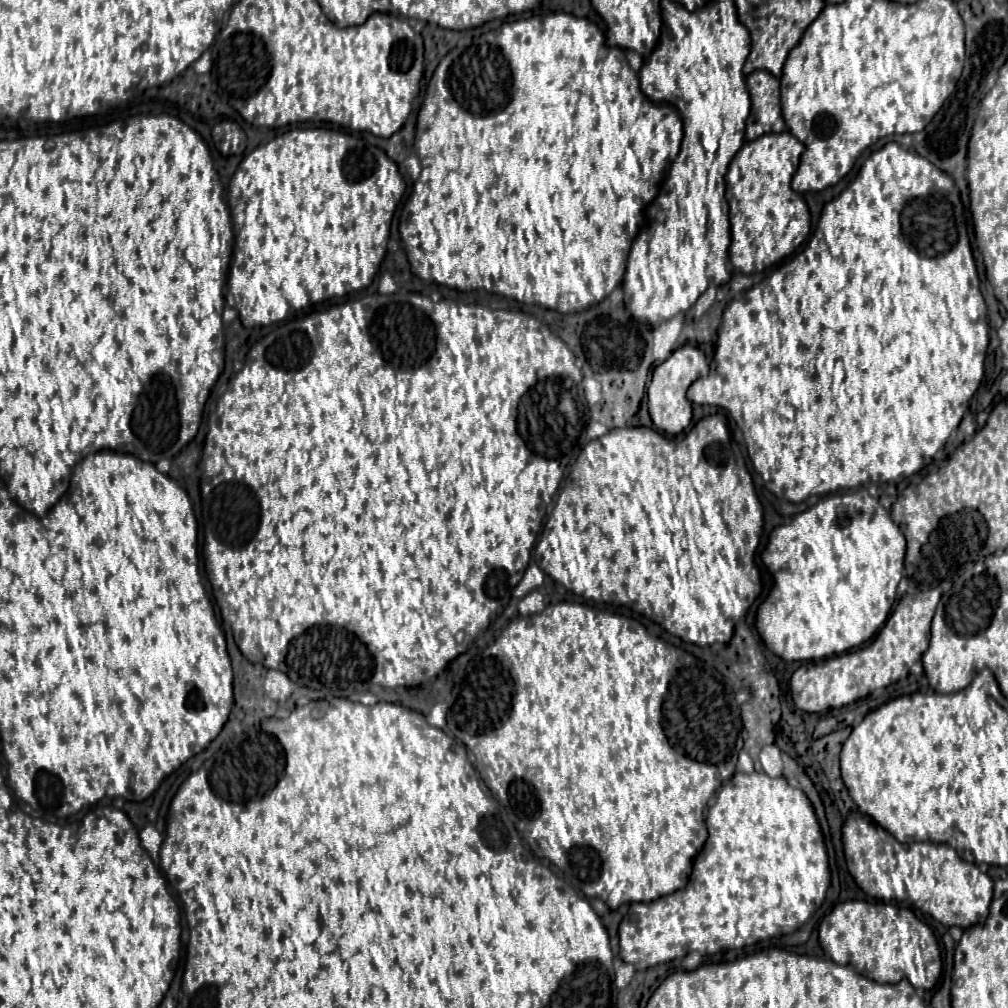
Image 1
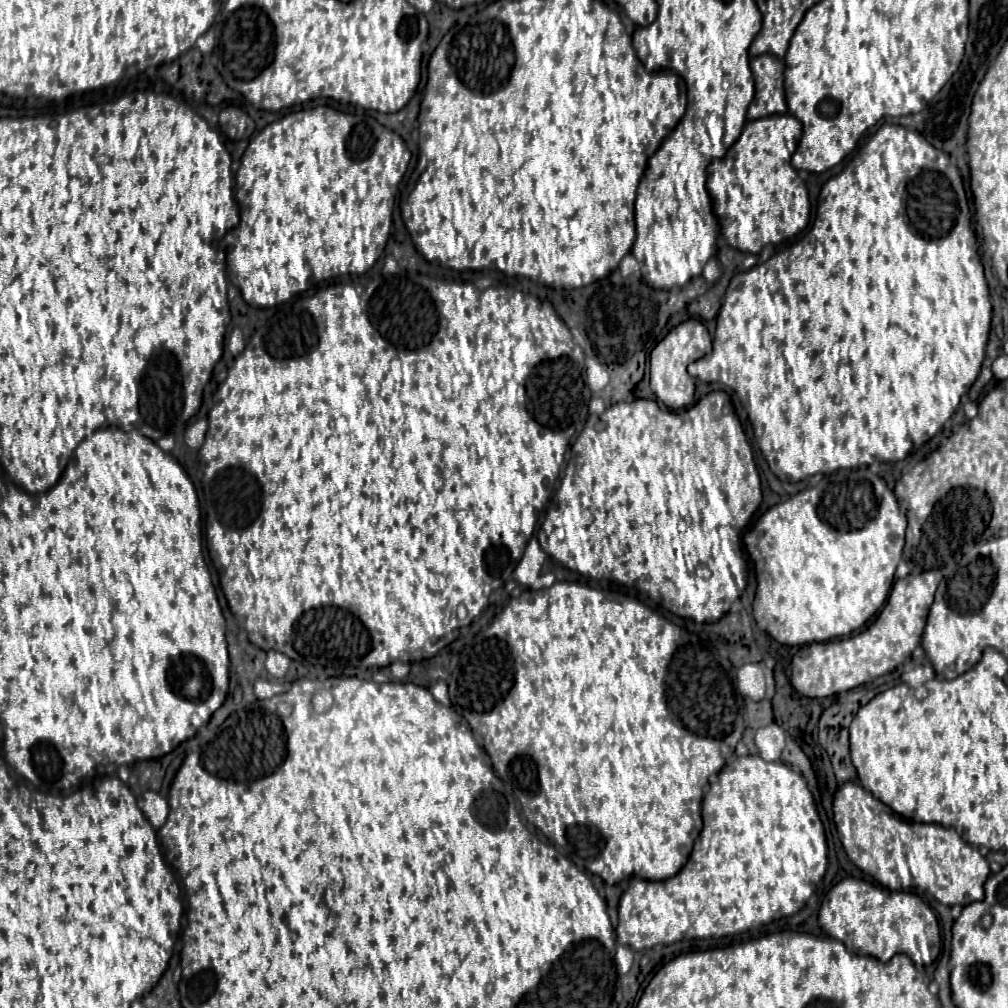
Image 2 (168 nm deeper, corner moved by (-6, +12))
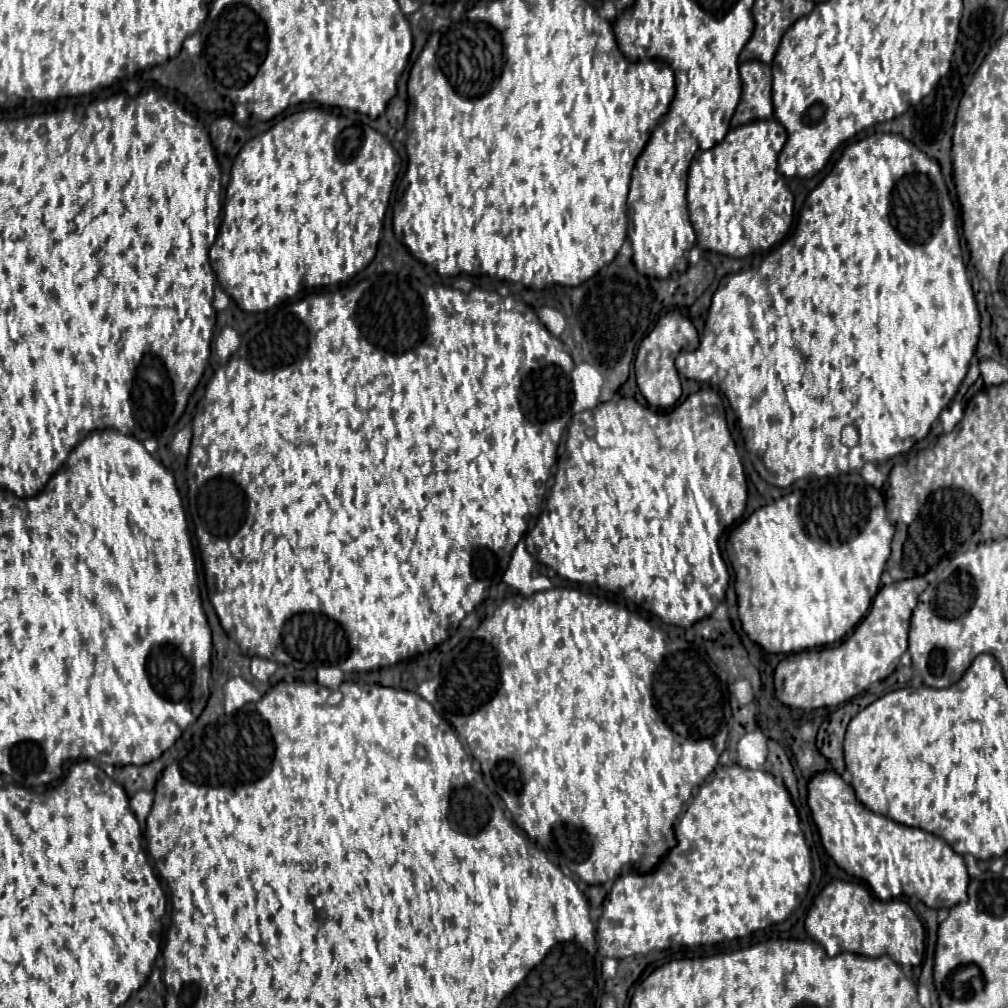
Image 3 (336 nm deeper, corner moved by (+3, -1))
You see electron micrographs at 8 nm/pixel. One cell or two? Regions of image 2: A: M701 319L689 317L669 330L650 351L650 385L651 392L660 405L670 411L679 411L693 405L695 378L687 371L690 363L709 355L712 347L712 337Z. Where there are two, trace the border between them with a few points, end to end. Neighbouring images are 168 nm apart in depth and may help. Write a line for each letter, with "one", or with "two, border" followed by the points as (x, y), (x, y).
A: one

